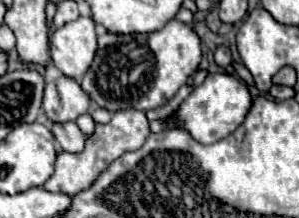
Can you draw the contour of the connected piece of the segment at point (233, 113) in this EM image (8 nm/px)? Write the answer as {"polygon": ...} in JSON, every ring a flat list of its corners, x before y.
{"polygon":[[207,74,201,86,197,86,179,106,179,126,189,130,191,136,201,144,213,144,233,130,237,130,251,108,251,94,247,86,231,74]]}

